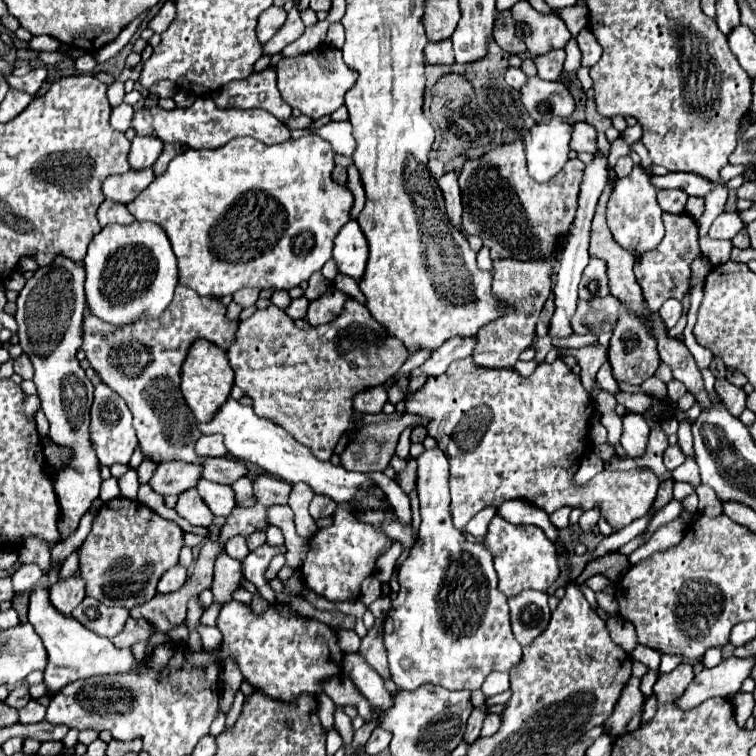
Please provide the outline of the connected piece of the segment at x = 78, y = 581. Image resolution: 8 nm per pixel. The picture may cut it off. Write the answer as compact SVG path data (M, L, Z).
M70 576L66 580L60 580L50 588L50 600L56 610L62 614L70 614L82 600L84 600L84 584L82 578Z

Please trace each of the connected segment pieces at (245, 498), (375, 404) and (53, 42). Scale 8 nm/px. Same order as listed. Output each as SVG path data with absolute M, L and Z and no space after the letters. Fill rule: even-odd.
M240 478L230 488L234 490L236 504L240 504L240 506L252 506L256 502L254 490L252 490L252 480L250 478Z
M378 386L378 388L372 388L372 390L356 394L354 410L358 414L380 414L386 402L388 402L386 390L382 386Z
M32 36L28 48L34 52L54 52L60 48L60 42L52 36Z

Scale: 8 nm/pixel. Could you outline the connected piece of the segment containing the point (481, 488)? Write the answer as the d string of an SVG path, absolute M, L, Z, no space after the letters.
M558 356L552 364L542 362L536 372L526 378L520 376L514 368L490 370L484 366L476 366L472 358L462 358L458 362L452 362L444 374L428 378L426 384L418 392L406 396L404 402L406 412L428 418L428 424L424 424L426 432L436 439L437 445L448 458L450 510L454 518L458 518L458 530L462 530L466 522L486 506L498 508L502 502L516 498L530 502L546 514L552 514L562 506L582 508L582 512L598 508L600 516L614 530L620 530L636 518L644 516L654 504L660 478L648 468L634 468L628 472L600 472L582 486L576 486L572 482L584 454L592 450L588 432L590 416L594 414L596 406L580 386L580 376L576 376L566 366L562 356Z

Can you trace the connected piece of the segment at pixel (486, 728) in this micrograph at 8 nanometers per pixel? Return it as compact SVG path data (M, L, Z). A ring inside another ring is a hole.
M488 714L488 716L486 716L486 722L484 722L484 726L482 726L480 736L490 736L490 734L494 734L498 728L500 728L500 716L498 716L498 714Z

